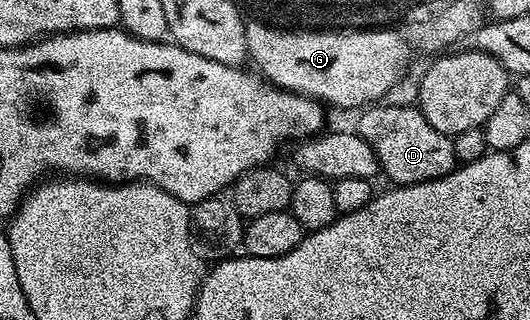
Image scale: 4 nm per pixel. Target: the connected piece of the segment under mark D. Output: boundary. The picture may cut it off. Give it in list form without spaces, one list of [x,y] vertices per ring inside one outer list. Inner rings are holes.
[[[370,105],[361,112],[356,130],[378,158],[378,166],[383,176],[387,175],[394,185],[407,183],[423,183],[444,177],[459,166],[454,148],[454,140],[449,135],[440,133],[440,129],[432,129],[428,125],[428,117],[418,110],[417,106],[382,107],[386,105]]]

